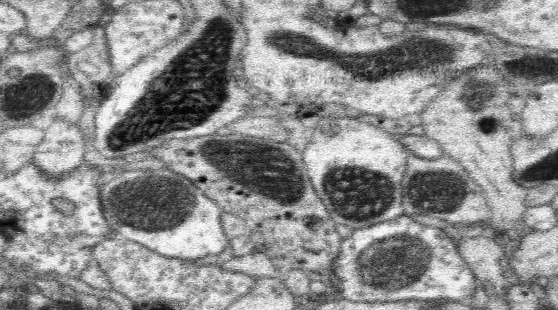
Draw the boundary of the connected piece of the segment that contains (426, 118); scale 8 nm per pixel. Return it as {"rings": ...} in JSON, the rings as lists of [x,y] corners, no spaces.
{"rings":[[[481,66],[463,75],[457,82],[450,82],[441,91],[431,106],[421,113],[424,135],[439,144],[443,154],[449,155],[469,173],[477,186],[483,189],[491,209],[488,228],[491,230],[513,230],[519,235],[531,231],[524,221],[527,189],[514,179],[512,144],[517,136],[509,124],[513,114],[507,107],[507,100],[513,93],[507,93],[509,85],[489,66]]]}

